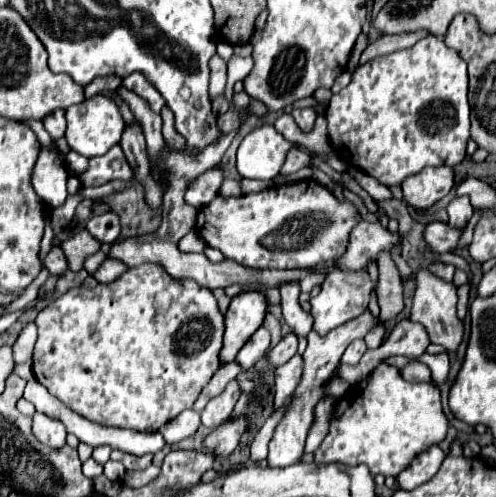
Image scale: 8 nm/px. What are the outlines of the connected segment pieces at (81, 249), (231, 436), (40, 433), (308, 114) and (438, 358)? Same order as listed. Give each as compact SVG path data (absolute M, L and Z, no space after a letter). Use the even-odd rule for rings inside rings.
M78 229L70 239L60 243L60 249L66 255L68 269L70 271L80 271L82 265L84 265L84 259L88 255L96 253L100 249L100 243L86 229Z
M244 417L228 421L220 427L216 427L214 431L210 431L210 435L204 437L204 447L218 459L228 459L230 453L236 449L236 445L240 443L242 433L246 433L246 421Z
M44 413L34 415L32 433L40 443L48 445L50 449L62 449L66 443L66 427Z
M294 109L294 111L292 111L292 117L294 117L294 121L298 123L298 127L300 127L304 133L308 133L308 131L312 131L312 127L314 127L316 111L314 111L314 109Z
M440 353L440 355L422 355L420 357L422 363L426 363L432 371L432 381L434 383L442 383L446 379L450 370L450 357L448 353Z

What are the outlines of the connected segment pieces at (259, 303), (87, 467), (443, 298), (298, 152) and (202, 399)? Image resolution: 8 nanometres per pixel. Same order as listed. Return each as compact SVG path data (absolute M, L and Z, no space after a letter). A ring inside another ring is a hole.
M242 291L232 297L226 311L224 347L220 351L222 361L232 361L250 335L262 325L268 313L268 299L262 291Z
M92 457L88 459L88 461L84 461L82 463L82 473L86 475L86 477L98 477L98 475L102 475L102 465L100 463L96 463Z
M418 269L414 275L416 275L414 299L420 299L420 311L416 309L414 299L412 299L410 321L424 325L432 343L442 345L446 351L458 349L458 345L462 341L462 321L456 317L456 285L434 277L428 269Z
M290 149L286 163L284 163L284 173L294 173L300 171L302 167L308 167L310 161L310 153L302 151L302 149Z
M232 361L232 363L222 363L220 369L216 371L216 375L214 375L214 377L210 379L210 383L206 385L206 389L200 393L198 401L192 405L192 409L194 409L194 411L202 411L212 397L220 395L220 393L224 391L224 387L226 387L230 381L236 379L238 373L240 373L240 367L238 367L234 361Z

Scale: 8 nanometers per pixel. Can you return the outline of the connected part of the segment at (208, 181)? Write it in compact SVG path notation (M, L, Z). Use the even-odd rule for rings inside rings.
M210 169L204 175L198 175L194 181L188 183L188 189L184 193L184 201L196 209L212 201L224 181L224 171L222 169Z

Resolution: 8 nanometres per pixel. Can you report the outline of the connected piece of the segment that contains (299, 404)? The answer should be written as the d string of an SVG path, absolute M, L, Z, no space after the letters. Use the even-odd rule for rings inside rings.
M364 311L358 319L352 319L346 325L336 327L334 331L330 331L324 337L318 335L318 333L314 333L314 331L308 333L308 347L302 353L302 359L304 359L302 381L298 383L298 387L294 389L294 393L286 399L286 405L288 405L286 413L284 413L282 421L278 423L278 429L274 429L274 437L270 441L270 453L268 453L270 467L286 467L286 465L298 463L302 459L304 441L306 441L306 435L308 435L308 431L310 431L310 427L314 423L314 409L316 409L318 401L324 397L324 385L332 377L334 369L340 365L340 357L346 351L346 347L354 339L362 339L376 323L378 323L378 319L374 319L370 315L370 311Z

